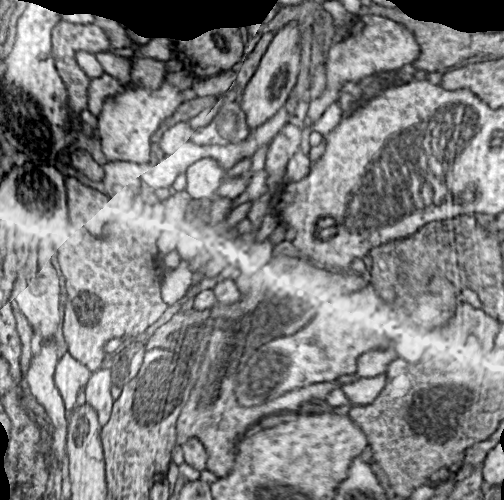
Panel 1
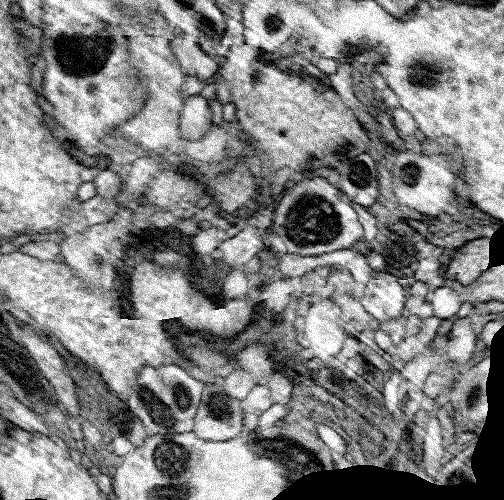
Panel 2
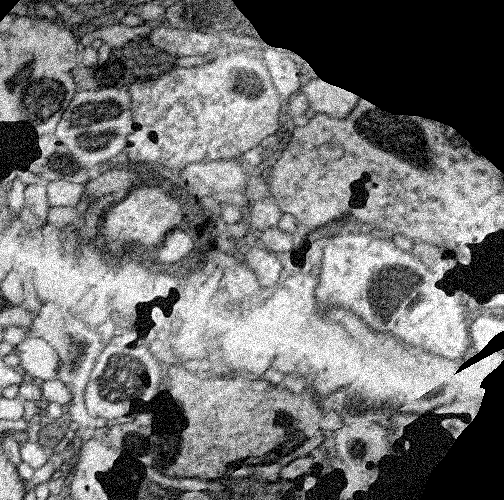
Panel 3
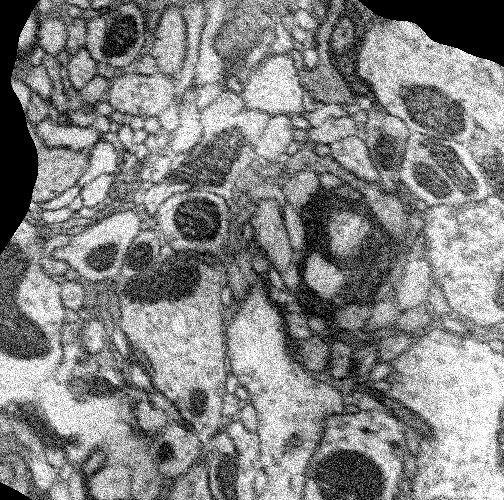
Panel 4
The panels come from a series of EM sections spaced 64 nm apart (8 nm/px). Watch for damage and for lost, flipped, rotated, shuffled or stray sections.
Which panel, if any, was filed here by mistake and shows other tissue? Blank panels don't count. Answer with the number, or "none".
1

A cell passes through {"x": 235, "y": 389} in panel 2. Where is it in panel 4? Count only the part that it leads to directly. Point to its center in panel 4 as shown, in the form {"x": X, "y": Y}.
{"x": 351, "y": 154}

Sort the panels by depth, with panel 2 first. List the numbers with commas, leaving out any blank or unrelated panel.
2, 3, 4

